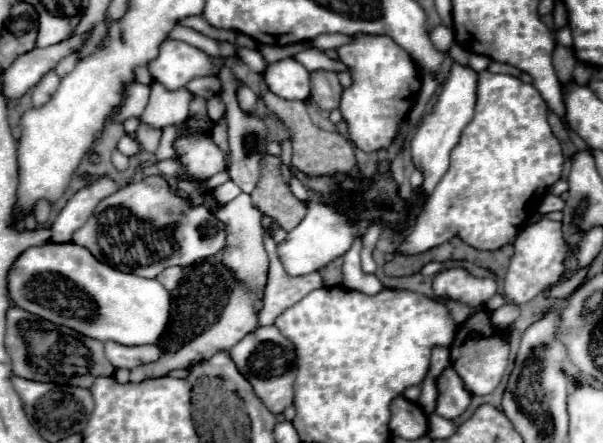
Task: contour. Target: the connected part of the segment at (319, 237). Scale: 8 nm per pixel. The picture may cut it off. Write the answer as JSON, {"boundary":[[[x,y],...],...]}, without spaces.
{"boundary":[[[294,175],[289,182],[289,188],[296,198],[307,203],[308,214],[292,232],[288,232],[286,242],[278,246],[278,256],[290,276],[300,276],[300,274],[310,274],[314,270],[320,270],[328,262],[344,256],[346,250],[350,250],[354,238],[358,238],[358,226],[350,222],[346,214],[338,214],[338,210],[315,202],[313,192]]]}

